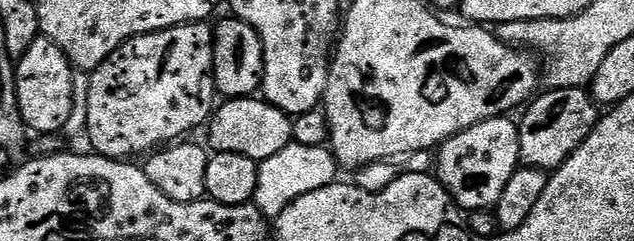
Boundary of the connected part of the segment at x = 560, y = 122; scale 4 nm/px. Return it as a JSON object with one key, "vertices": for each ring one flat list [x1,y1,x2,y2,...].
{"vertices":[[585,88,539,92,524,111,526,114,518,121,521,164,547,171,560,168,586,142,600,120,599,106]]}

